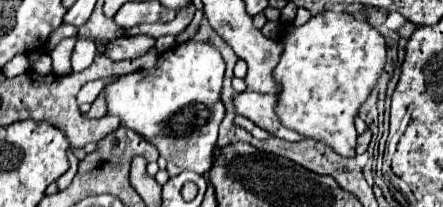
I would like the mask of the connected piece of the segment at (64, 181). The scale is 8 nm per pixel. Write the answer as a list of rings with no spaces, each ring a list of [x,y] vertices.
[[[70,149],[67,151],[67,155],[68,155],[70,167],[68,171],[56,181],[58,189],[60,191],[65,190],[71,184],[78,170],[79,161],[74,156],[74,154],[72,154]]]

